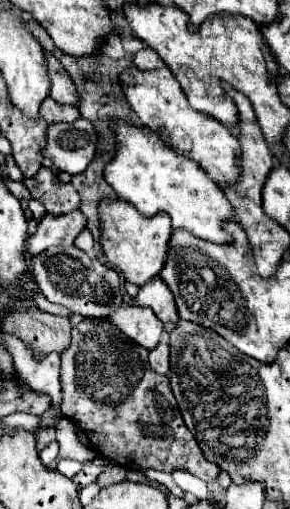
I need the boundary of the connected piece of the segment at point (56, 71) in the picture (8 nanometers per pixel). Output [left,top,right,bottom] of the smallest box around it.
[44,51,80,105]

